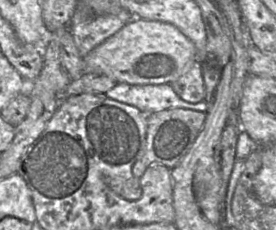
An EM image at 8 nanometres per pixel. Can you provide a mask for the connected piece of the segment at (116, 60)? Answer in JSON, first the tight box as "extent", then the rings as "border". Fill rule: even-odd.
{"extent":[83,18,195,85],"border":[[[133,18],[120,31],[84,57],[83,72],[101,73],[115,83],[131,85],[172,84],[195,62],[193,43],[175,26]]]}

